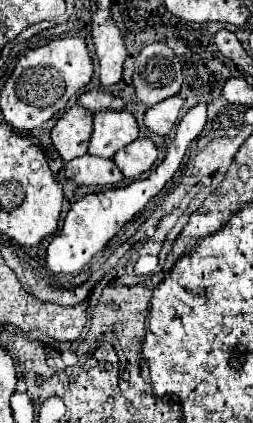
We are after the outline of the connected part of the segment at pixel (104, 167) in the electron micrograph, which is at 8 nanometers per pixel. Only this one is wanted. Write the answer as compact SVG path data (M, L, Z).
M83 155L65 165L65 175L79 185L99 185L113 187L123 181L119 167L111 159L97 155Z

